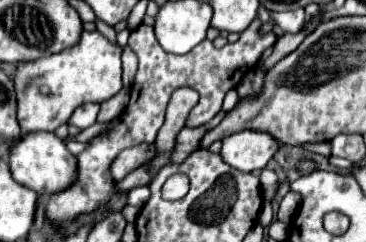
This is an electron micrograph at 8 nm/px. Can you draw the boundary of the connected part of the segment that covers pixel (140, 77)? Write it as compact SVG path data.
M256 18L244 34L240 34L240 40L234 44L226 44L222 50L216 50L210 40L200 42L194 50L190 50L184 56L168 54L162 50L154 36L154 28L142 24L130 34L128 46L132 52L138 56L138 70L134 76L132 84L132 98L126 106L126 110L110 124L110 128L104 134L98 134L90 140L88 148L76 156L78 162L78 172L76 172L76 182L68 186L68 190L62 190L60 194L52 194L46 206L46 218L54 226L64 226L72 220L76 220L82 214L90 214L110 202L110 198L118 192L114 178L110 176L110 164L114 158L136 144L142 142L154 142L160 126L164 124L164 112L166 104L176 88L188 86L194 88L200 94L198 104L192 108L186 126L198 127L210 122L220 110L222 110L222 100L228 90L236 88L244 74L254 68L266 48L270 48L276 42L276 34L268 32L266 36L260 34L262 22Z

